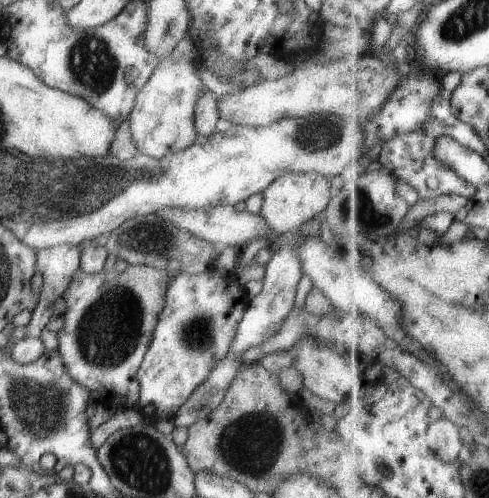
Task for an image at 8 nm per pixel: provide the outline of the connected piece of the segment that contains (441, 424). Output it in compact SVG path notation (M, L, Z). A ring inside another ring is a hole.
M448 418L434 421L430 426L433 450L446 464L460 458L464 442L460 438L460 426Z

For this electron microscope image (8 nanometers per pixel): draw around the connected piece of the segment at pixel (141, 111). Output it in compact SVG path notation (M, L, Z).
M176 51L160 59L150 80L140 89L136 104L129 114L131 135L137 149L156 159L186 150L196 142L195 108L207 87L198 76L194 62Z

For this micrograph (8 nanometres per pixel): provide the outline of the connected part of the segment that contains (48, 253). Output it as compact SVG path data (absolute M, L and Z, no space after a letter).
M58 245L36 250L36 273L42 276L43 288L39 302L31 311L31 320L26 325L26 337L38 338L48 320L54 316L53 307L57 298L62 298L81 267L81 248L76 245Z

